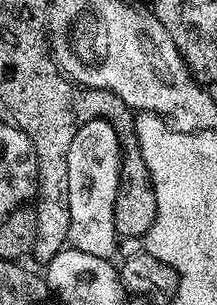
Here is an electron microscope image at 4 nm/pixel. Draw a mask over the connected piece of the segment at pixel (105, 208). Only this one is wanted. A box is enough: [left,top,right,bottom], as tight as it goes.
[67,119,121,259]

